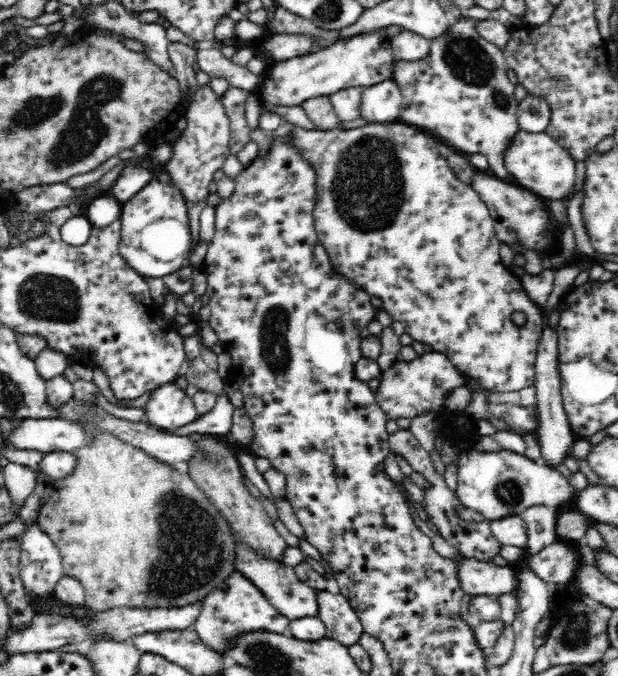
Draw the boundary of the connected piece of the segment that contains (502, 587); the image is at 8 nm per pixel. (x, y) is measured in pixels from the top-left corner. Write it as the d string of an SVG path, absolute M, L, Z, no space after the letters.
M462 554L452 559L456 565L457 579L465 594L498 596L514 593L517 585L515 566L499 566L490 561L468 558Z

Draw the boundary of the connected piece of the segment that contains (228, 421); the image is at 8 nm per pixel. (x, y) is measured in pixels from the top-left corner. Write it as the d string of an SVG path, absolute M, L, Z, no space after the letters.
M226 392L217 396L215 408L210 412L199 416L199 418L186 426L178 426L174 430L176 436L189 436L192 433L206 433L207 435L225 435L230 434L236 407L230 401Z

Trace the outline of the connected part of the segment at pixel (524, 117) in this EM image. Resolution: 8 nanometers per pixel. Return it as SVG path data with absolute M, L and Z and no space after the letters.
M530 93L519 102L516 114L521 130L529 133L544 132L551 119L548 101Z

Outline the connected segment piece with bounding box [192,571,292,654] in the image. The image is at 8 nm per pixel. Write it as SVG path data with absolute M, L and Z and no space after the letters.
M234 571L222 584L202 600L202 614L197 618L194 628L200 638L204 639L212 649L225 654L225 648L238 634L250 630L266 630L276 634L288 634L291 620L280 614L264 595L240 573Z

